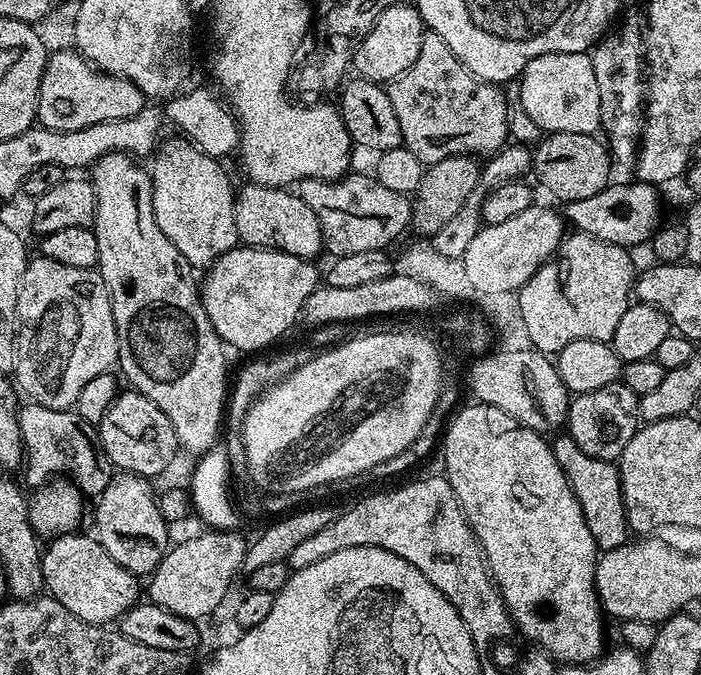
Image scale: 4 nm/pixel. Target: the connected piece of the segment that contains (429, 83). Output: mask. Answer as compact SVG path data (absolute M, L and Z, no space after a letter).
M425 31L422 50L414 66L387 85L388 97L402 126L403 147L417 156L421 164L437 164L442 158L467 156L487 158L504 147L508 136L508 100L499 84L479 80L438 38Z

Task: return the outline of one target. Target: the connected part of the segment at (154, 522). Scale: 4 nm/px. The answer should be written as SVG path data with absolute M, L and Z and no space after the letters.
M117 471L112 481L102 490L95 501L96 529L94 535L100 545L126 570L130 570L137 578L151 574L160 564L164 553L170 547L168 532L170 526L162 518L156 505L157 493L152 492L149 477L138 473Z

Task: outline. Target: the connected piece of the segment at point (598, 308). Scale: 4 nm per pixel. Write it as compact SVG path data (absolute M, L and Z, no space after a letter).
M577 231L565 235L556 255L545 260L519 291L531 347L545 354L560 352L570 342L579 340L611 341L633 296L631 251Z

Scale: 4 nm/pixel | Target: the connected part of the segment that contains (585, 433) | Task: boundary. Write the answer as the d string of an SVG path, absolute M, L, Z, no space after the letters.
M617 382L610 386L602 386L602 390L590 390L571 397L566 421L566 435L574 438L574 442L578 442L578 450L582 450L582 454L590 454L590 458L616 462L619 461L622 450L626 450L626 442L634 438L640 423L640 397L636 396L634 390L630 390L624 383Z

